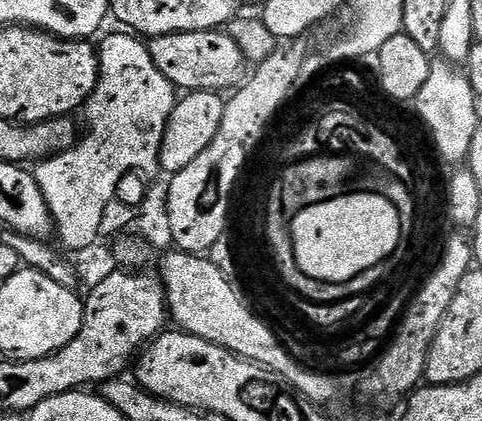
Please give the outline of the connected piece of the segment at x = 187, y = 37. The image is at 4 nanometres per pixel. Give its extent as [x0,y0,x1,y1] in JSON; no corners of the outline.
[149,29,249,93]

